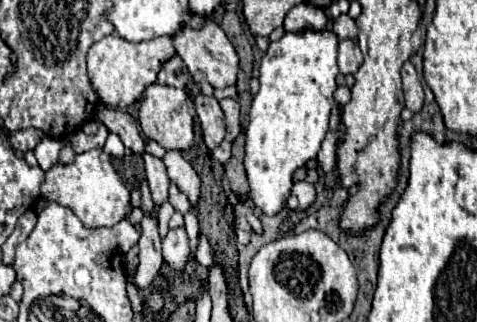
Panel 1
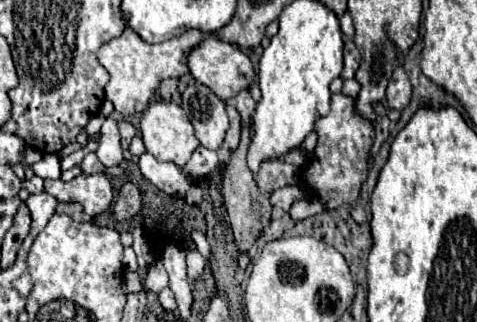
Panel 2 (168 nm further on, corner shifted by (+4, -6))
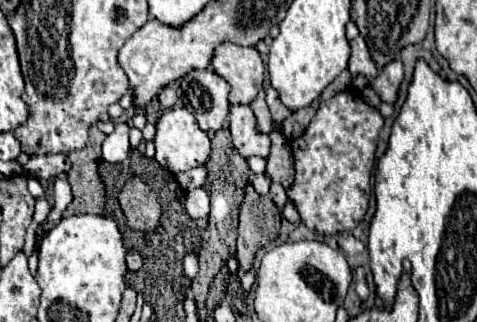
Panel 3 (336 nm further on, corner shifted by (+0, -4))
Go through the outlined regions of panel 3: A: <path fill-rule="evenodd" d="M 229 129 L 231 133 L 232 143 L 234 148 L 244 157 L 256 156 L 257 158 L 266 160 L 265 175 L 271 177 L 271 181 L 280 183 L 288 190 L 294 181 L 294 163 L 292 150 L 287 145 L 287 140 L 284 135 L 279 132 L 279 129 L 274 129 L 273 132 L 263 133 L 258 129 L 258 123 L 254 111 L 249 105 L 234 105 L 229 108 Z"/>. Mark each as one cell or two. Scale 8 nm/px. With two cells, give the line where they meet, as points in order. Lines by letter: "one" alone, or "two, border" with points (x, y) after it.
A: two, border (269, 133), (270, 148), (267, 157), (264, 159)

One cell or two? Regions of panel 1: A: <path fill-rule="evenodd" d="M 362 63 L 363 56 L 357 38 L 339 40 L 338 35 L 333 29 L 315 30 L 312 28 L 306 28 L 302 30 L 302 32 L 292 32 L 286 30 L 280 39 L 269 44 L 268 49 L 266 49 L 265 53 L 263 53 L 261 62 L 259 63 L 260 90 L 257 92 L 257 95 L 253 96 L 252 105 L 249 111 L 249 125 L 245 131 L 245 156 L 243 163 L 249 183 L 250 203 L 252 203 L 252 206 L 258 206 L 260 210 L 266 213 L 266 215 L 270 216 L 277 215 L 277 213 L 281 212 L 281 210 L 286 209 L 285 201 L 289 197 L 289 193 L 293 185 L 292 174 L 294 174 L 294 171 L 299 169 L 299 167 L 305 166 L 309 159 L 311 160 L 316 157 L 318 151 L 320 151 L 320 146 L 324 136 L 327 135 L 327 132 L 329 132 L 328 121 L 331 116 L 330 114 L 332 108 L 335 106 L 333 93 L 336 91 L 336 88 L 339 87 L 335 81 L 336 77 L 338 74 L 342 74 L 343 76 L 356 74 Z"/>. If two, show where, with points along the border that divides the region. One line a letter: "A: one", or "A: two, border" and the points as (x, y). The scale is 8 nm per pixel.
A: two, border (339, 40), (336, 58), (339, 73)

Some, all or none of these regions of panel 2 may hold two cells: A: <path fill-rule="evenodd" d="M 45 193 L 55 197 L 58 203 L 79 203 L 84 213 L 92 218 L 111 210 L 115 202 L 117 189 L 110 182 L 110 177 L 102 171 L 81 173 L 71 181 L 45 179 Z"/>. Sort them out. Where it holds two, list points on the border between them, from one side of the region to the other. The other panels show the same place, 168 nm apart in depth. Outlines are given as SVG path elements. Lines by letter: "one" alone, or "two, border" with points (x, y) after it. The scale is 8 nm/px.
A: one

